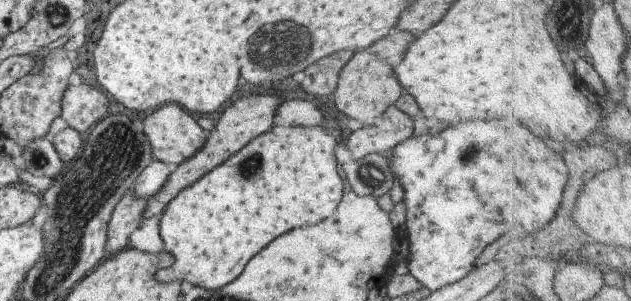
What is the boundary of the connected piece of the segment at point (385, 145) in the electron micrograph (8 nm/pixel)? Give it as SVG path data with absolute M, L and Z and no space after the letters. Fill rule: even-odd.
M393 105L373 125L362 125L343 142L352 159L369 153L388 155L390 150L412 132L412 119Z

